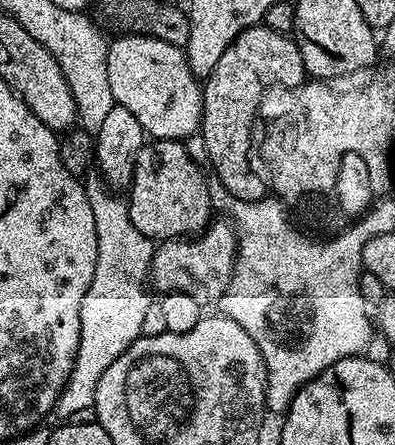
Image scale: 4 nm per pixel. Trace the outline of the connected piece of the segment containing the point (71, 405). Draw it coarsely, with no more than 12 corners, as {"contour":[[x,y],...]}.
{"contour":[[86,177],[99,252],[75,368],[55,407],[93,410],[103,372],[142,337],[154,239]]}

